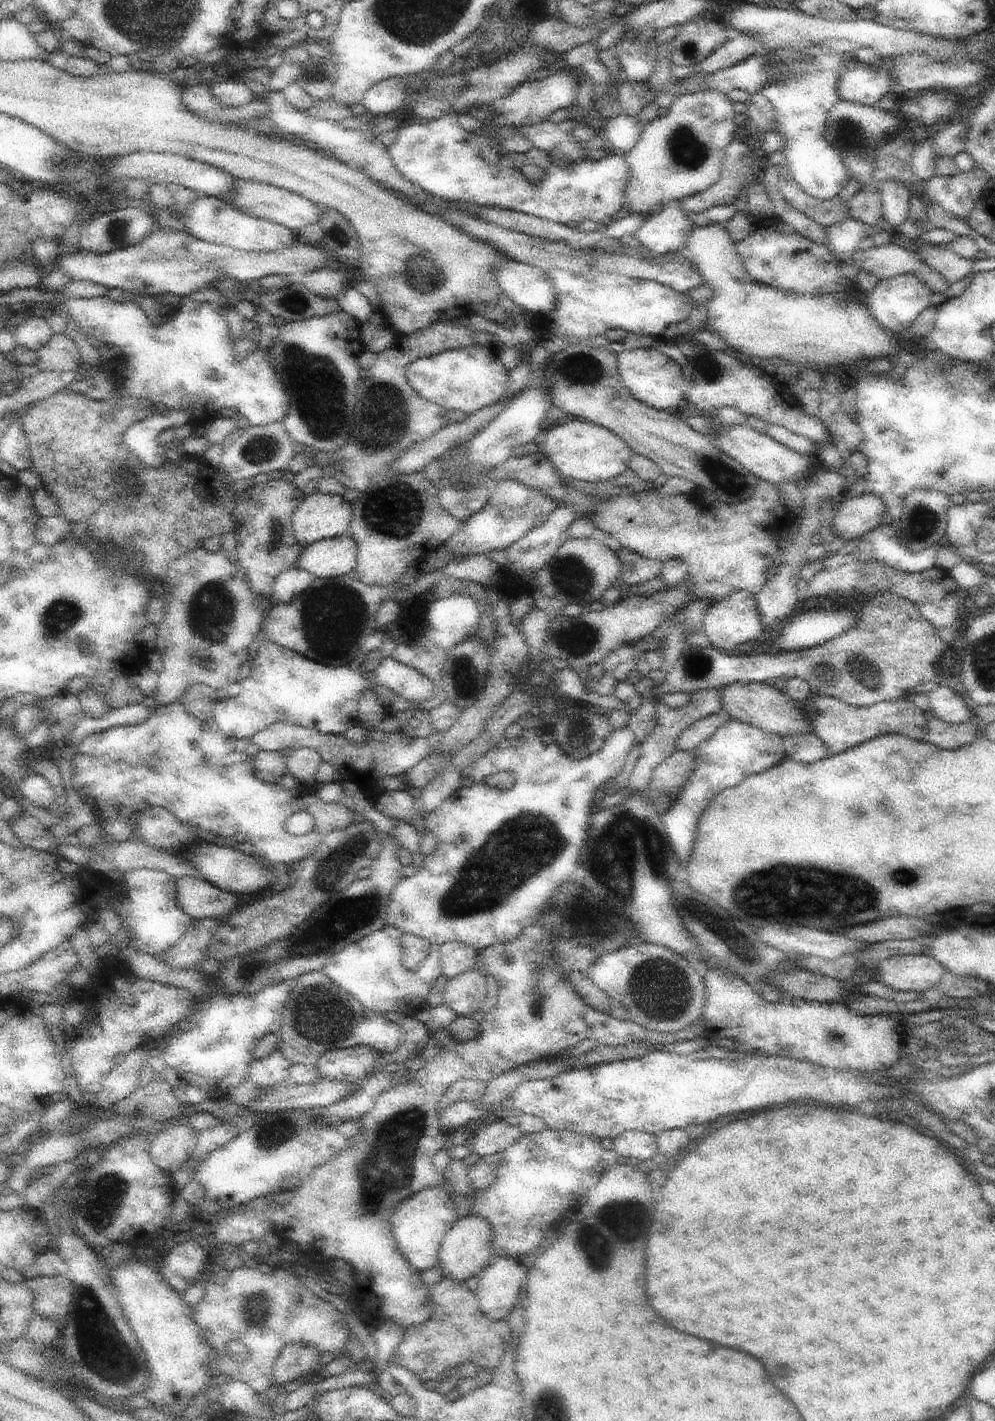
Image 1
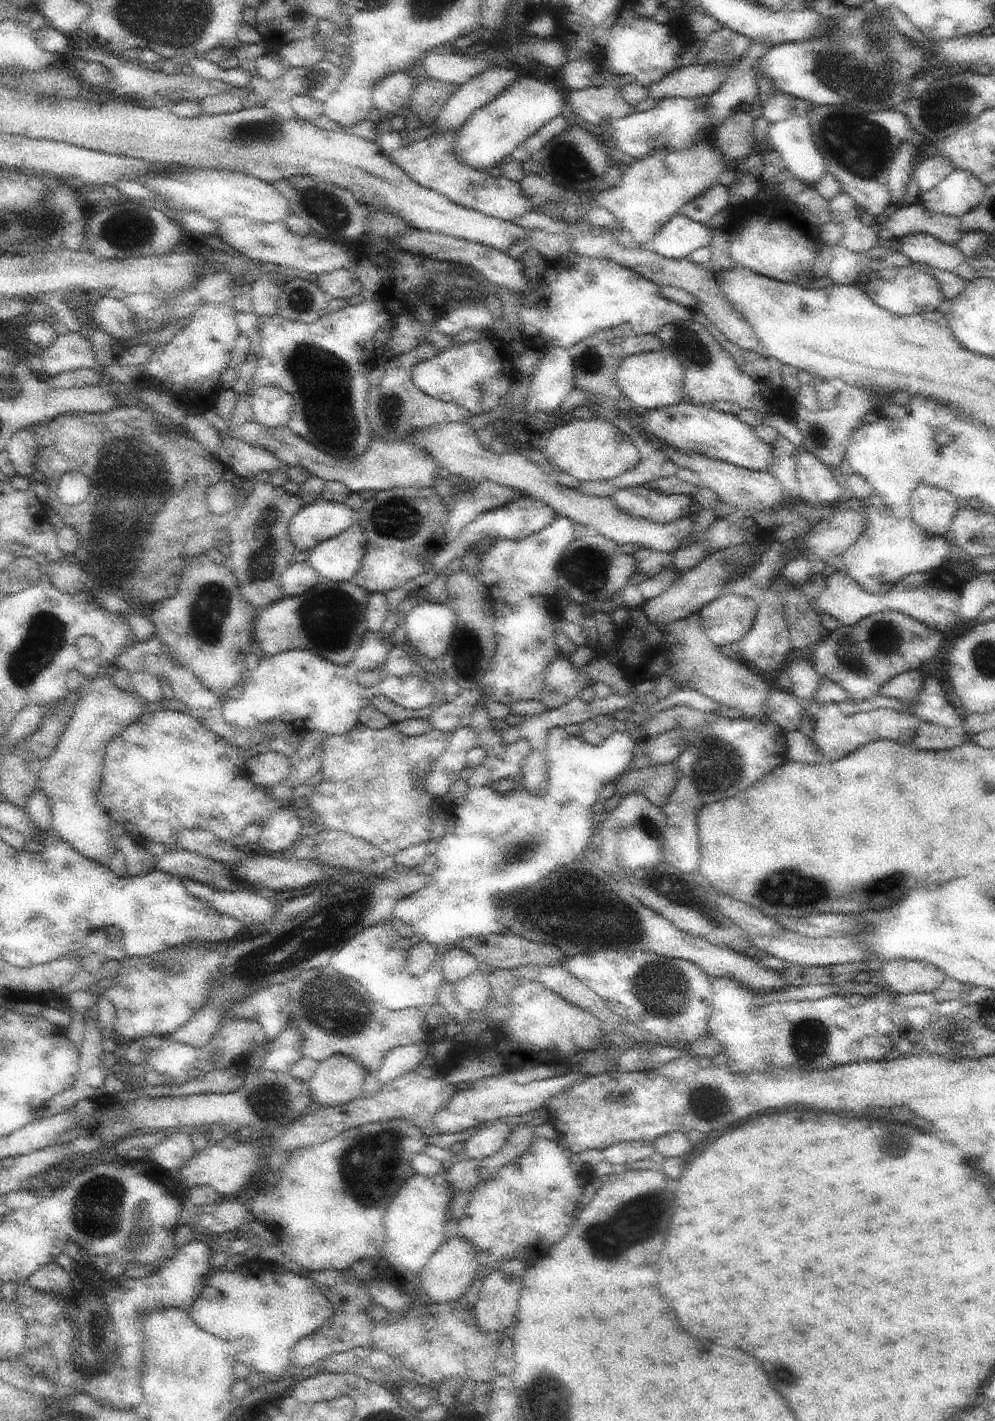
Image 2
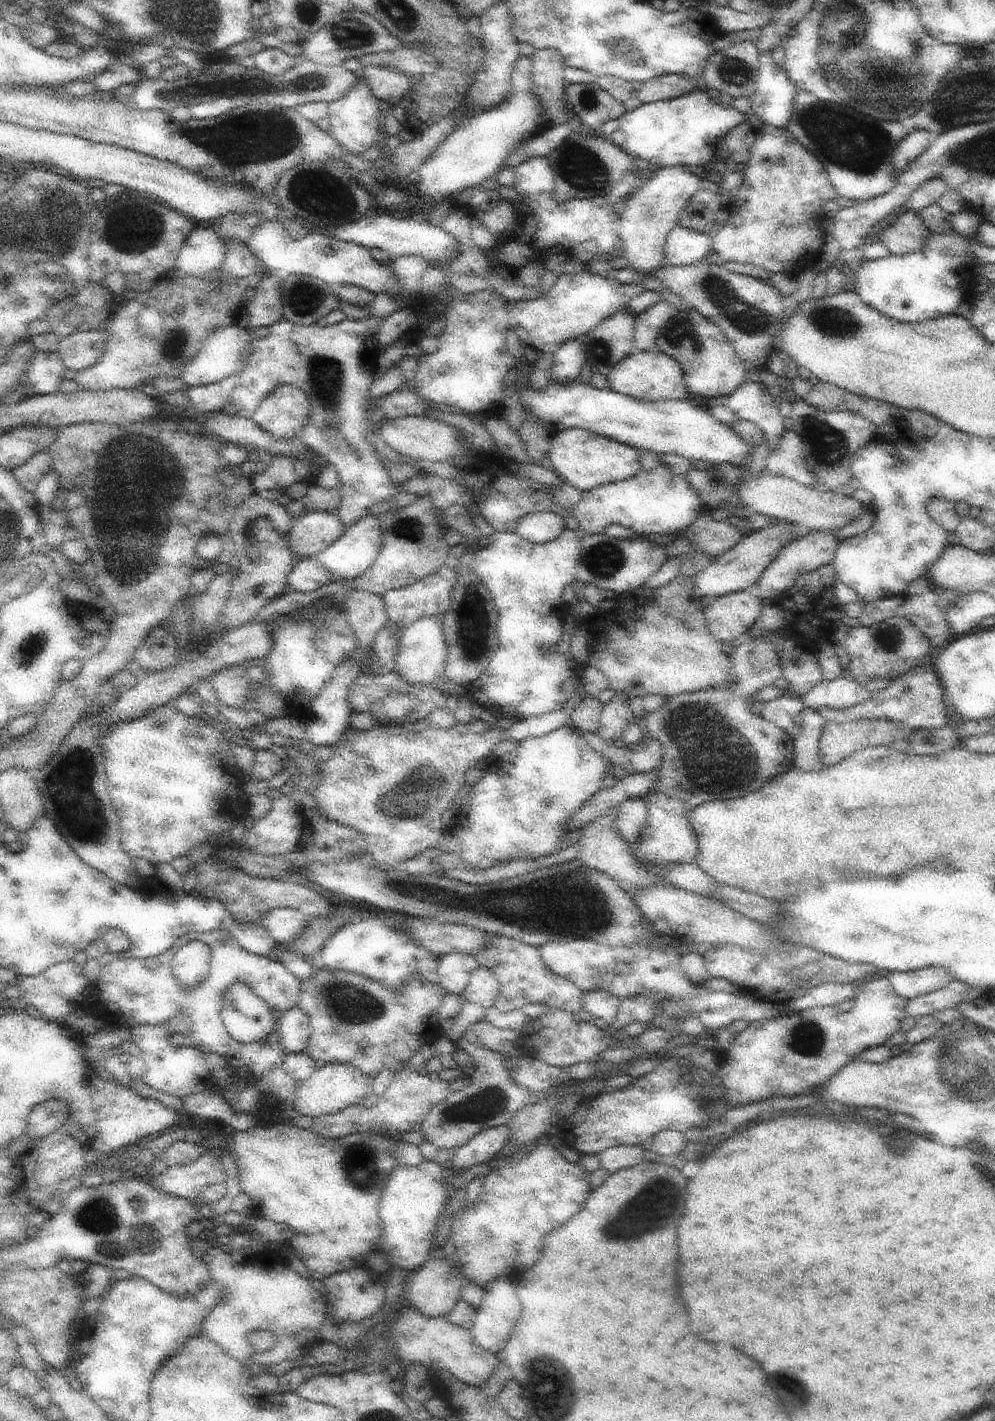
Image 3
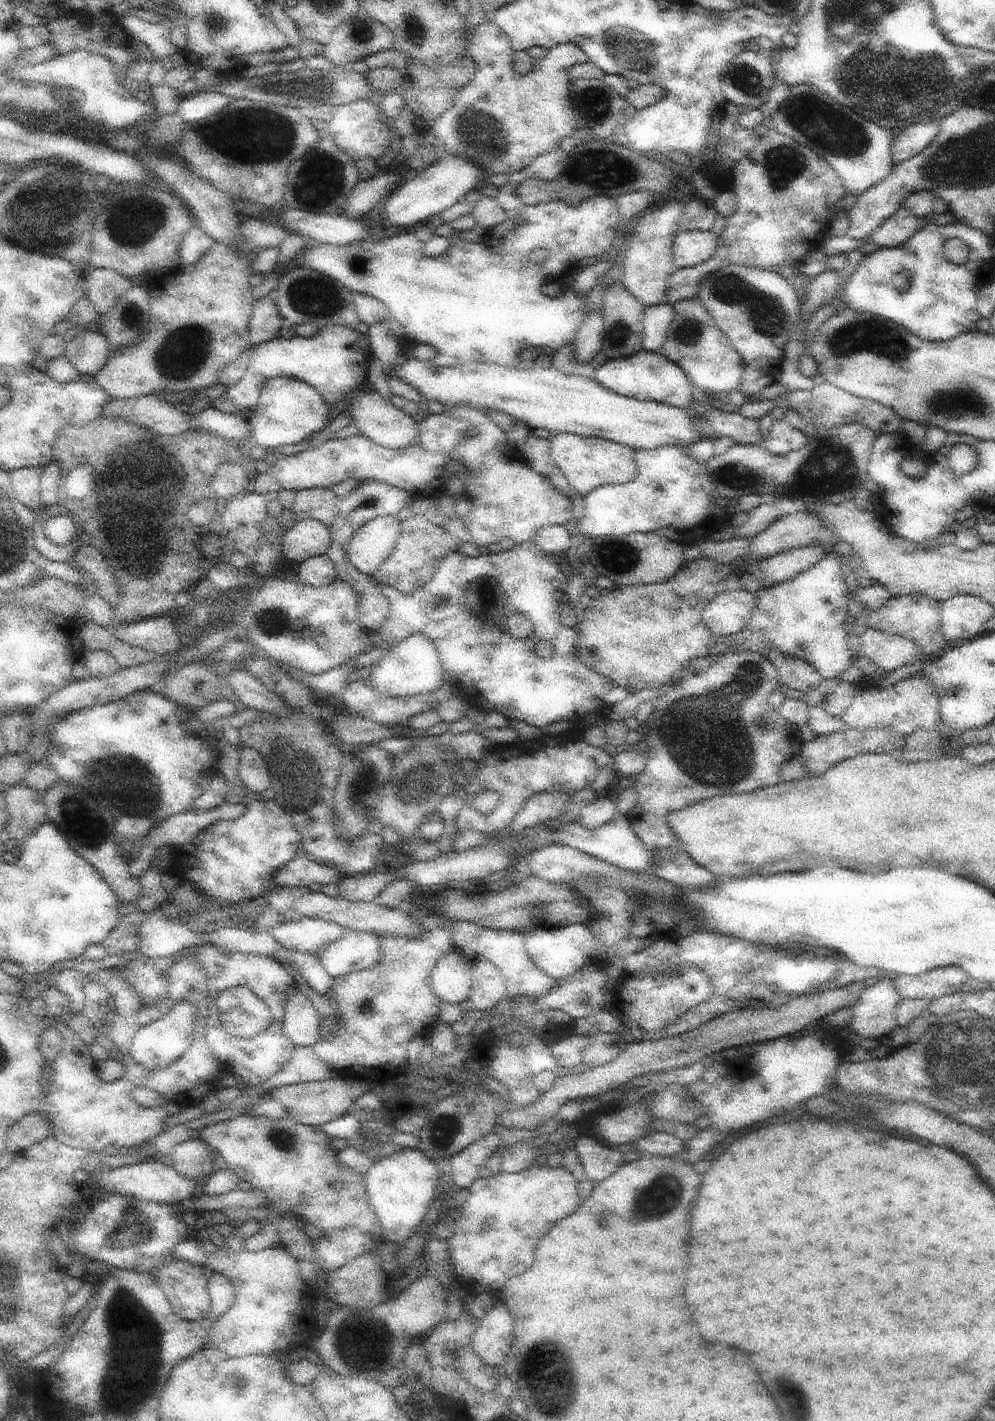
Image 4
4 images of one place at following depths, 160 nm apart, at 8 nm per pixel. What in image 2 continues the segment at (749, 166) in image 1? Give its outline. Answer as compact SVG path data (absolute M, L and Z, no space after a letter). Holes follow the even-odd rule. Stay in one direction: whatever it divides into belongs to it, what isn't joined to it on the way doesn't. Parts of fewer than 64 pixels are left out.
M716 183L712 188L703 192L699 197L693 198L684 208L681 214L690 217L701 225L708 224L708 220L723 211L731 208L729 188L726 185Z

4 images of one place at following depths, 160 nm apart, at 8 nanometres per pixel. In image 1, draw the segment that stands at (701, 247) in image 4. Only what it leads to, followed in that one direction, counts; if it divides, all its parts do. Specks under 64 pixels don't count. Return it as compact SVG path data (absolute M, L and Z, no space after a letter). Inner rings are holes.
M671 205L648 217L633 239L654 254L684 252L694 227L683 208Z

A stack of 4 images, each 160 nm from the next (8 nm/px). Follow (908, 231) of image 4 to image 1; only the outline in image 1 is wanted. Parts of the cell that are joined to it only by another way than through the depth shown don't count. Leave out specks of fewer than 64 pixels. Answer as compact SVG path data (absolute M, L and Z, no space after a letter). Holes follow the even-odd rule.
M925 243L916 254L940 273L949 285L974 273L974 261L960 256L948 245Z

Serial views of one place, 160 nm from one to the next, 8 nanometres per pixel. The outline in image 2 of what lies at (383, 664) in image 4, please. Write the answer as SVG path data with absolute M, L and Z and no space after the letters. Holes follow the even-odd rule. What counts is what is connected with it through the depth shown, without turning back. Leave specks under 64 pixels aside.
M449 602L419 604L406 615L407 640L421 656L441 663L458 624L456 619Z

